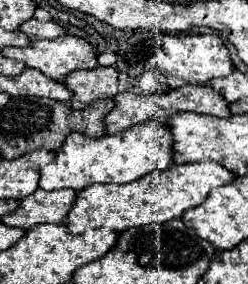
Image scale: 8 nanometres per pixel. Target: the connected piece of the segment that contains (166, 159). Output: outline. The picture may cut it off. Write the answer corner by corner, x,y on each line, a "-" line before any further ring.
151,119
151,121
145,121
141,125
127,129
125,133
103,135
99,139
89,139
81,133
71,133
65,139
63,147
59,151
53,151
53,153
55,153
55,161
41,167
39,187
45,191
55,191
55,189
63,189
63,187
81,191
93,183
131,183
131,181
137,181
155,169
169,169
173,165
173,135
161,123

